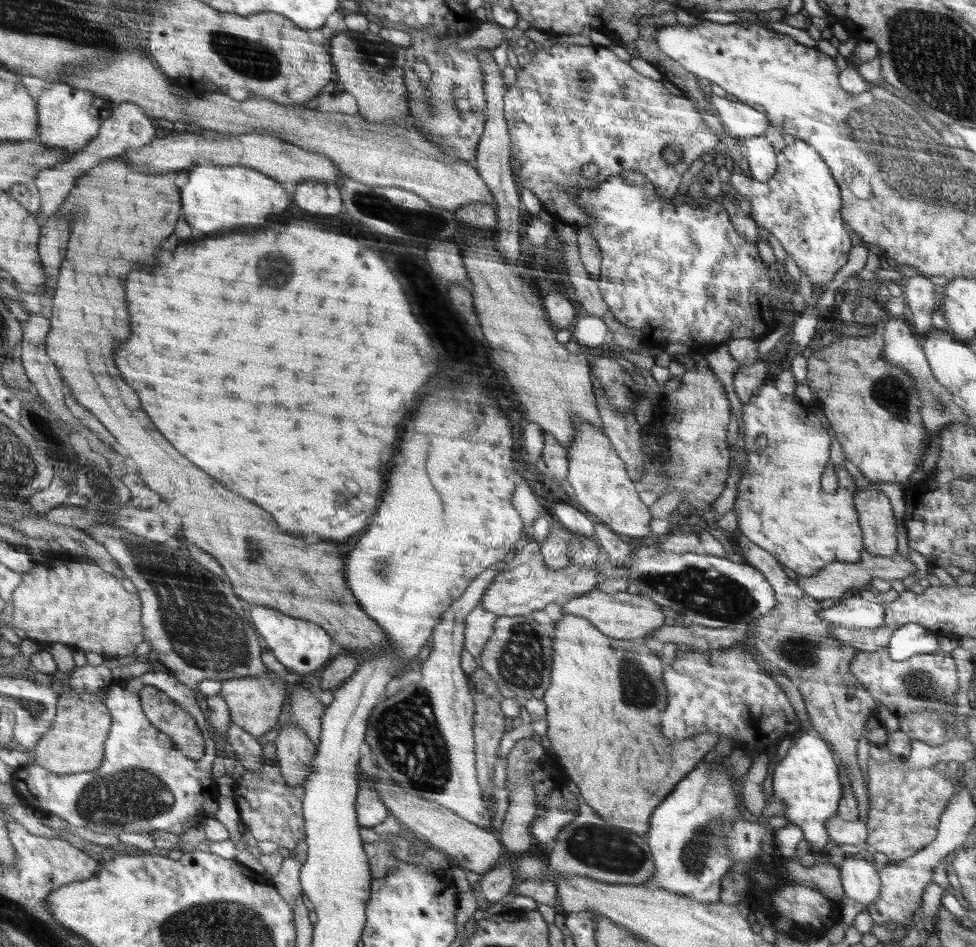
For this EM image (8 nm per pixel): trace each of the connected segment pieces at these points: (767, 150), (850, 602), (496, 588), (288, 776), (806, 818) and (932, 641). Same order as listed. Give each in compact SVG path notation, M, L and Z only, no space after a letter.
M762 134L742 140L741 148L746 153L750 174L755 182L765 183L774 175L776 170L776 152L770 141Z
M857 596L837 602L819 612L819 618L826 622L850 628L878 628L884 624L884 617L885 612L881 604Z
M534 539L520 547L520 550L507 560L490 588L483 594L480 604L484 610L492 611L498 617L530 615L535 610L544 609L556 598L586 594L596 588L599 581L601 578L597 568L584 568L571 563L560 570L547 568L547 563L543 561L541 543Z
M292 725L280 730L275 744L283 778L291 786L304 785L311 773L310 763L315 758L317 746L314 746L302 729Z
M815 732L801 735L794 740L792 748L784 759L776 766L771 781L768 782L768 790L775 798L781 800L785 806L784 817L788 819L788 824L796 825L804 833L803 839L810 843L809 852L815 855L816 860L822 858L818 852L824 848L824 844L831 838L826 834L826 822L838 814L839 802L843 796L843 785L839 779L839 763L828 742Z
M906 623L892 632L886 646L892 660L906 660L914 654L936 652L942 641L929 628L921 624Z

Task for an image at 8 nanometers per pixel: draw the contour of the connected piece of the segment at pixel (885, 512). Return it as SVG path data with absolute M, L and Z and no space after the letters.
M868 482L863 483L854 499L865 551L883 557L896 554L896 518L890 499L880 488Z

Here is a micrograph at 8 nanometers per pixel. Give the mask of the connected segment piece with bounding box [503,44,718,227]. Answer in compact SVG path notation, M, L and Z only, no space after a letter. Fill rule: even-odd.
M556 44L550 47L538 47L538 49L532 53L532 58L528 64L521 68L516 75L516 82L506 87L505 95L503 96L503 115L507 122L507 130L510 139L511 156L513 162L517 168L517 176L520 178L520 184L523 188L532 190L533 193L538 197L540 203L542 203L543 209L548 212L555 219L567 224L574 225L576 227L585 226L590 224L590 215L586 211L582 211L582 207L578 205L578 196L572 197L572 187L576 187L579 191L582 189L591 188L593 191L596 190L598 185L606 182L608 177L615 177L624 172L634 171L640 174L645 174L648 180L653 184L653 187L659 192L660 198L672 199L672 196L676 194L680 182L682 182L682 174L690 168L690 164L694 160L698 160L704 152L711 152L714 154L714 149L718 146L718 136L704 124L700 112L690 104L690 100L686 100L686 97L672 96L661 81L650 80L642 74L638 74L632 66L628 66L626 61L622 62L620 58L616 58L610 49L606 48L594 48L594 44L590 46L581 45L560 45ZM668 144L678 144L683 150L683 159L678 164L666 164L666 161L660 158L664 146ZM594 162L598 166L599 170L596 177L593 179L586 179L582 175L582 166Z

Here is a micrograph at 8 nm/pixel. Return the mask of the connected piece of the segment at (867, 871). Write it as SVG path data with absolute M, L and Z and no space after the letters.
M846 854L839 869L846 897L865 906L879 900L883 882L880 882L880 868L876 862L868 862L868 858L856 854Z

